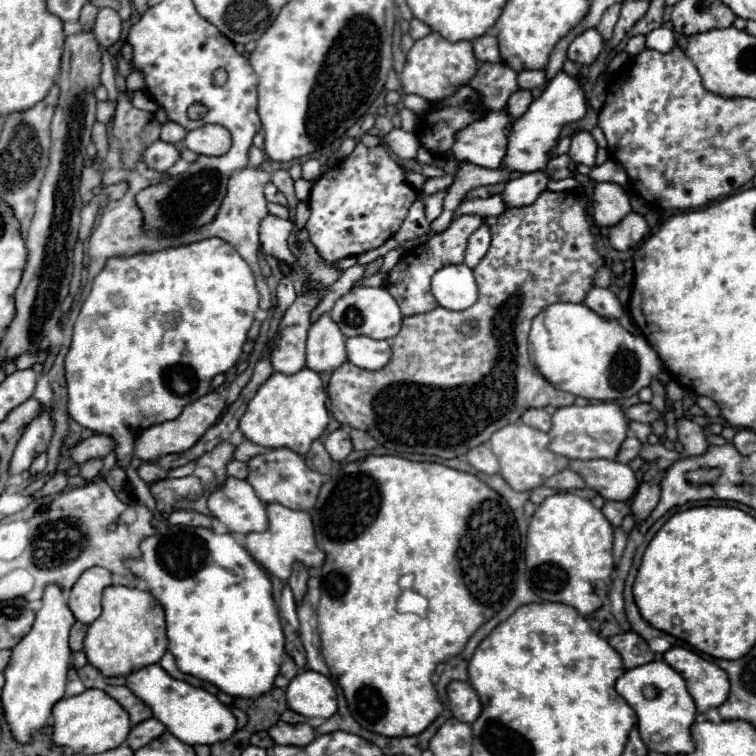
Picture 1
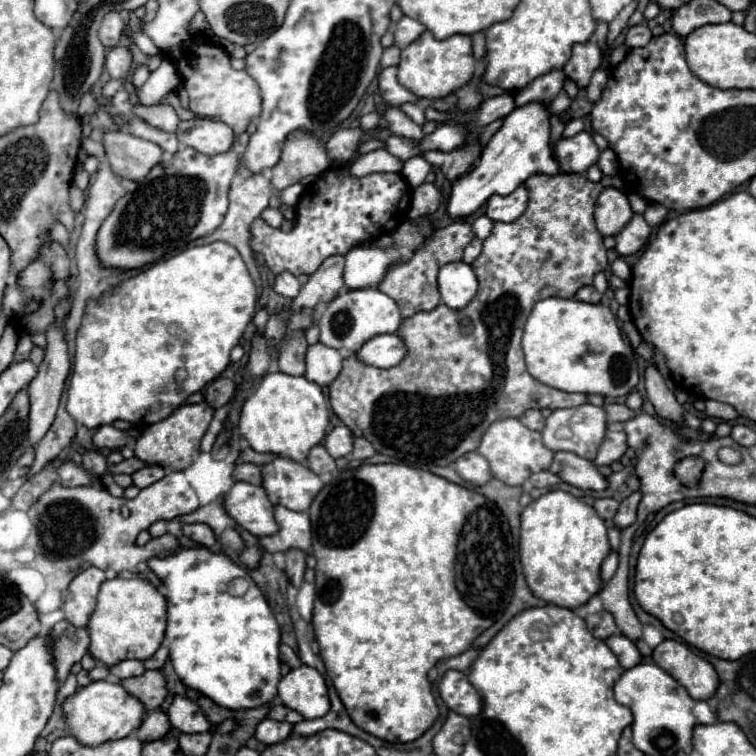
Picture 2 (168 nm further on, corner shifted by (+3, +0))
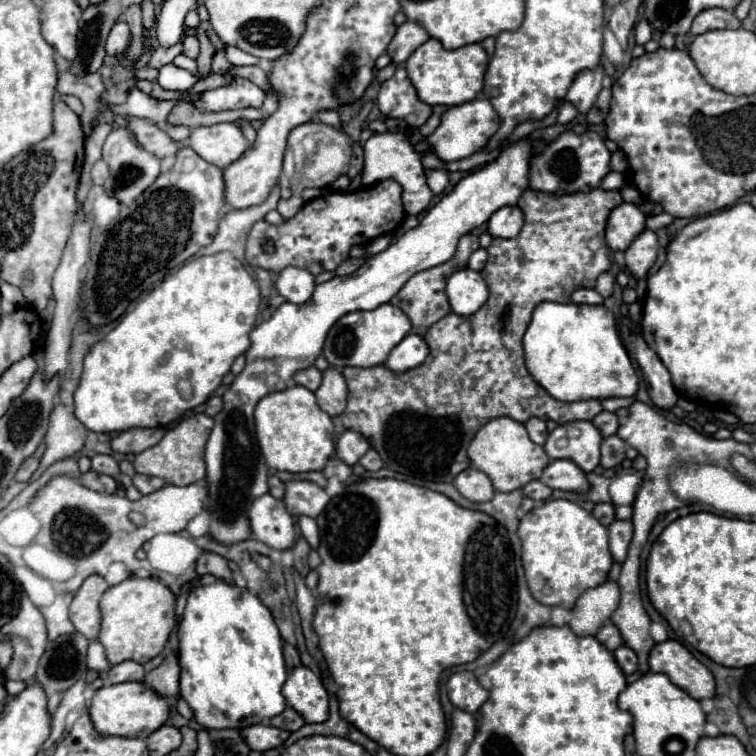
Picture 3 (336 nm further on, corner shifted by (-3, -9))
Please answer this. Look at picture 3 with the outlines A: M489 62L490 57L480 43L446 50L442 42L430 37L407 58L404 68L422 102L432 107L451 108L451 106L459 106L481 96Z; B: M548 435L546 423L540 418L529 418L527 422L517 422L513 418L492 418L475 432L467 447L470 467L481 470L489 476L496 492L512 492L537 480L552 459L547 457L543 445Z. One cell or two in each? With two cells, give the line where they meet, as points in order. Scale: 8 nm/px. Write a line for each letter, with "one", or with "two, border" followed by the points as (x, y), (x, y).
A: one
B: two, border (524, 423), (523, 425), (528, 436), (541, 445)

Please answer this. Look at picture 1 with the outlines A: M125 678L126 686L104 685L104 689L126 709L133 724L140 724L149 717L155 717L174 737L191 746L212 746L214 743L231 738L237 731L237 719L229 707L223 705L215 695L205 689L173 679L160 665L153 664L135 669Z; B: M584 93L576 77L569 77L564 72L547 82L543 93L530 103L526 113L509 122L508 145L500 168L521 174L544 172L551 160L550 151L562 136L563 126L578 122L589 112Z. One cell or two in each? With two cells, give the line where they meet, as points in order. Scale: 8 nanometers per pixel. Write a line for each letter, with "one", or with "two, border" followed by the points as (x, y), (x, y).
A: two, border (126, 686), (150, 709), (153, 716)
B: one

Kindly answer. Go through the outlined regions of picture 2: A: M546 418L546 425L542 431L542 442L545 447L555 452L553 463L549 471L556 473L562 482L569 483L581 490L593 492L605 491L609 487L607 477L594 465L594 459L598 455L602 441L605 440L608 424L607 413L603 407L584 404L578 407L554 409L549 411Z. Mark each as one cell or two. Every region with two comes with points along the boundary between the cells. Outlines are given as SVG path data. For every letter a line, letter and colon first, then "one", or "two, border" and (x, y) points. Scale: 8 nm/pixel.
A: two, border (555, 452), (565, 450), (593, 460)

